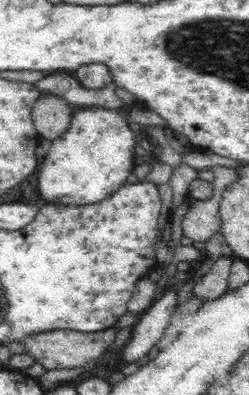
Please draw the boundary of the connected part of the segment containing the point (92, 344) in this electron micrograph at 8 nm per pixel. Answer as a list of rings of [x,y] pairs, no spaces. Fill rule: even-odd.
[[[115,327],[101,330],[100,332],[78,332],[68,328],[59,328],[44,332],[37,332],[25,336],[21,341],[24,352],[36,362],[46,366],[46,370],[60,370],[82,366],[102,355],[114,342],[118,329]]]

